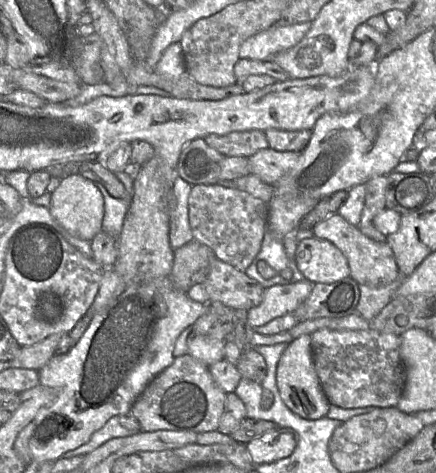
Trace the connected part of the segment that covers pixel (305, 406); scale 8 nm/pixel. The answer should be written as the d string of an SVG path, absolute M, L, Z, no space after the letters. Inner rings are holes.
M304 334L288 344L282 353L276 372L279 394L286 406L296 415L317 420L327 415L330 403L320 386L311 350L311 334Z

